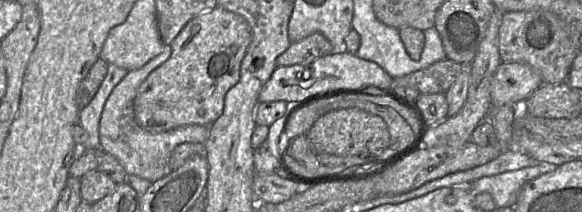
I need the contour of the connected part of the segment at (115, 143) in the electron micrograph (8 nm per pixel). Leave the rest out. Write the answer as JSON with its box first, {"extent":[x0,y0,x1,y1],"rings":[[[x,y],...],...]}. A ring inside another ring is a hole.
{"extent":[99,44,210,182],"rings":[[[163,44],[163,49],[159,55],[149,60],[142,67],[129,70],[114,87],[105,102],[99,123],[101,150],[116,157],[123,165],[127,175],[136,175],[149,182],[161,179],[172,171],[170,157],[178,145],[182,143],[204,144],[210,129],[210,126],[207,125],[191,124],[165,132],[151,133],[137,123],[134,113],[134,99],[137,89],[153,70],[169,59],[170,55],[170,46]]]}

